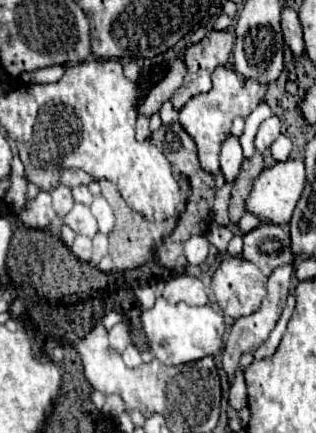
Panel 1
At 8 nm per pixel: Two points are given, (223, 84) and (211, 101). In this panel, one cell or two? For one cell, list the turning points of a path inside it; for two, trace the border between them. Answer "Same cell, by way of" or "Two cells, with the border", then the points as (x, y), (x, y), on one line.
Same cell, by way of (217, 93)

